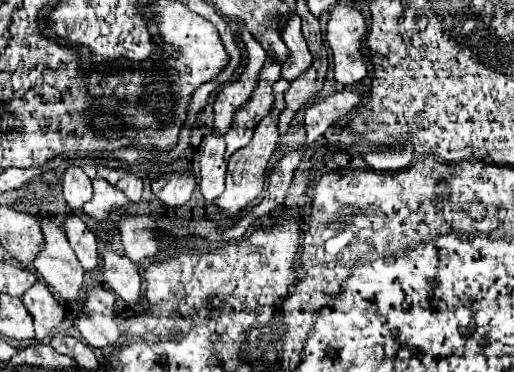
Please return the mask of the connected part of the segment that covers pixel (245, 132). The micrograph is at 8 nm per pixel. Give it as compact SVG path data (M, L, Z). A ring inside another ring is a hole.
M267 59L265 67L261 69L259 85L257 85L251 101L235 113L233 127L225 135L225 145L227 145L225 161L229 161L231 153L235 153L237 149L243 149L251 141L255 125L259 125L259 121L271 111L271 105L275 101L273 85L279 77L281 77L281 67L277 63L273 63L271 59Z

